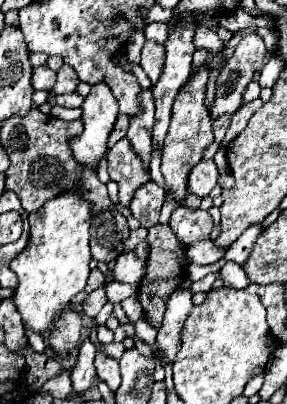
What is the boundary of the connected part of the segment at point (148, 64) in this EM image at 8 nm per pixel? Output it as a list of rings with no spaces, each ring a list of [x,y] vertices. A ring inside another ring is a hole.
[[[146,40],[144,46],[142,46],[140,66],[144,68],[144,72],[148,74],[152,84],[156,84],[158,78],[160,78],[160,70],[164,66],[164,46],[154,42],[154,40]]]

